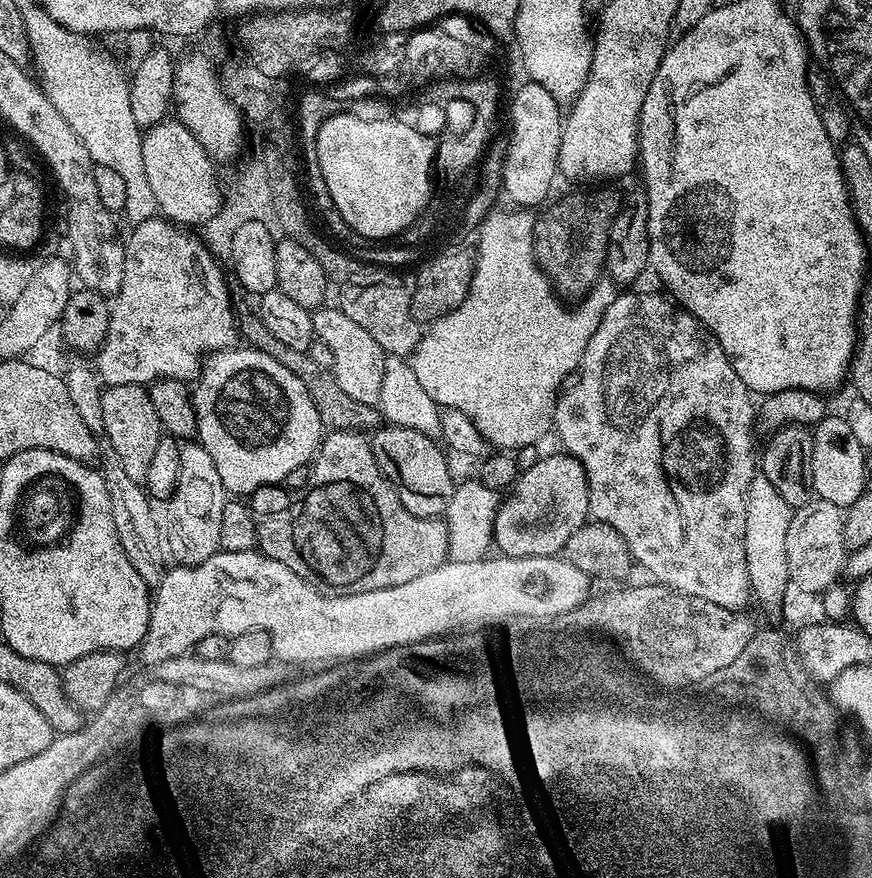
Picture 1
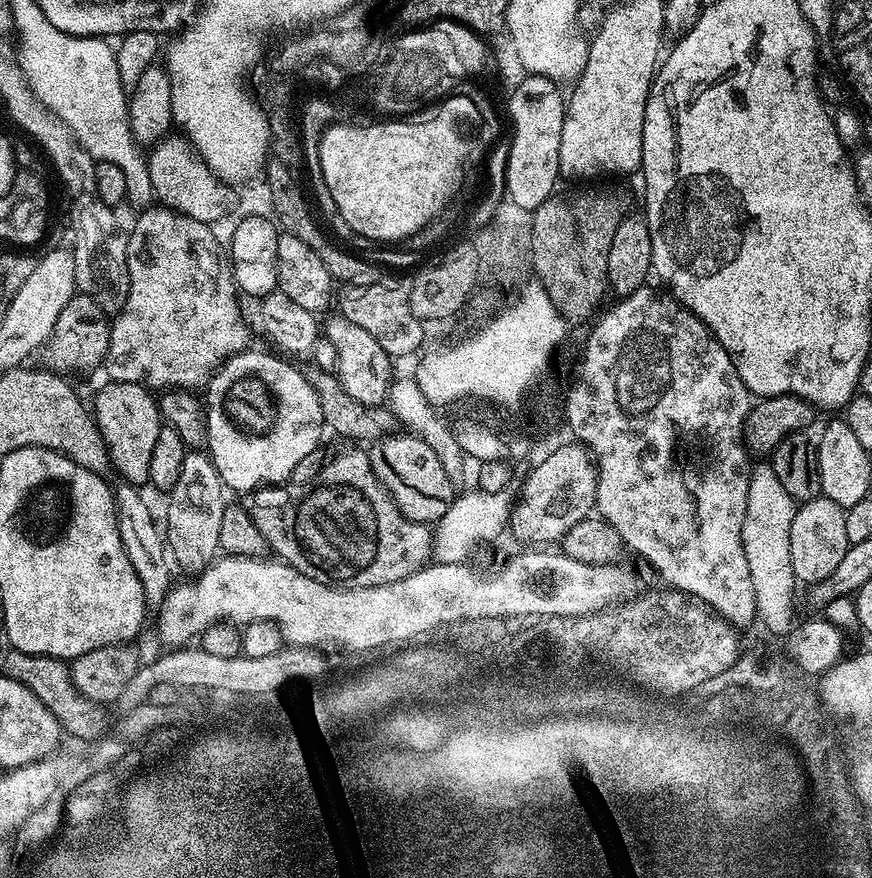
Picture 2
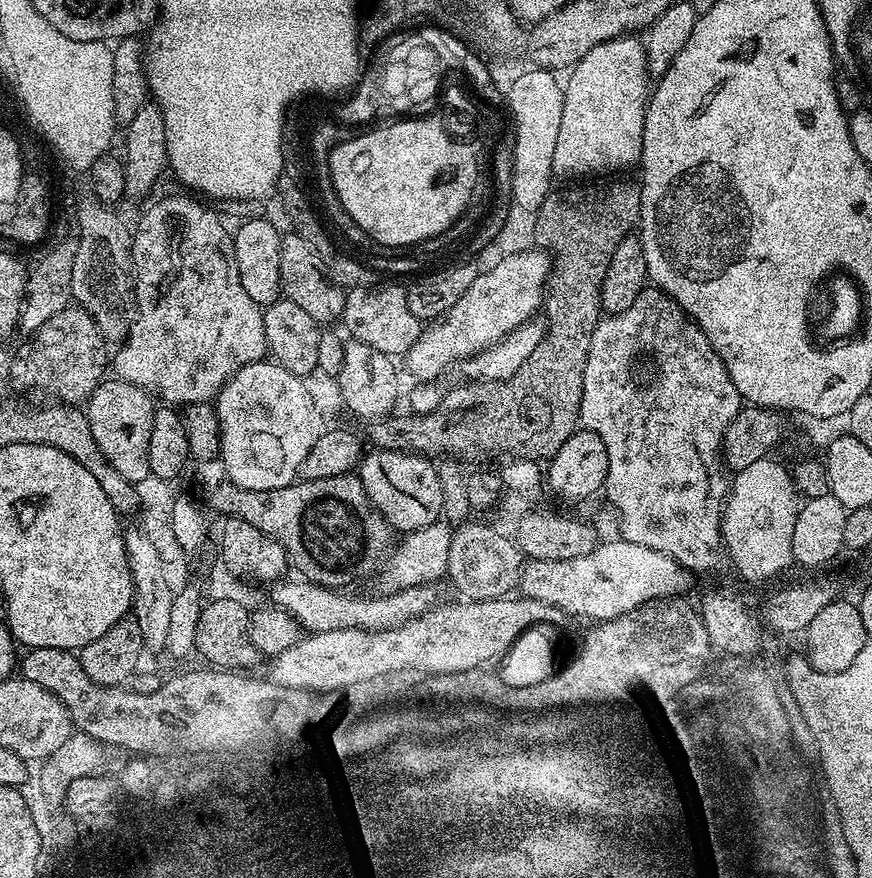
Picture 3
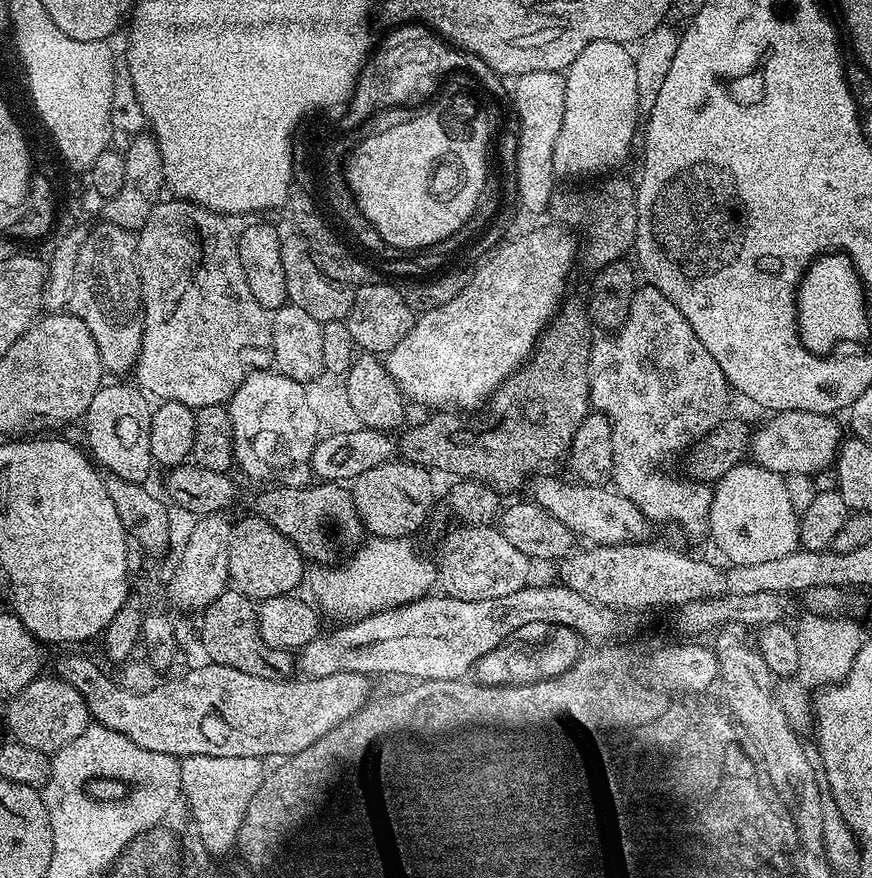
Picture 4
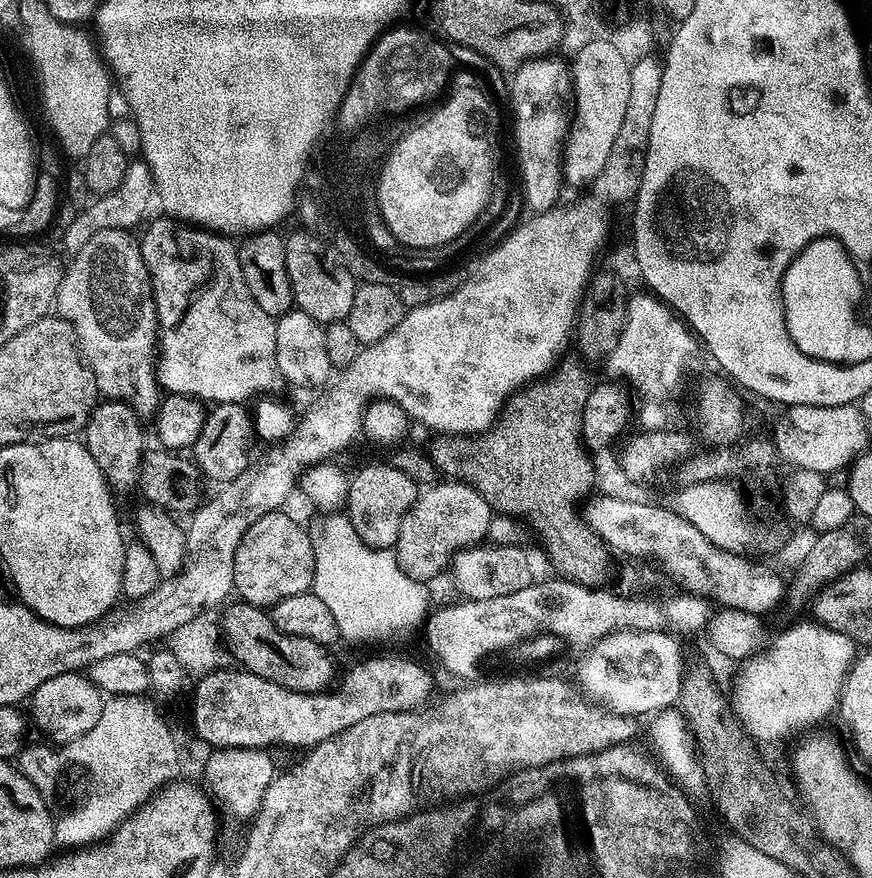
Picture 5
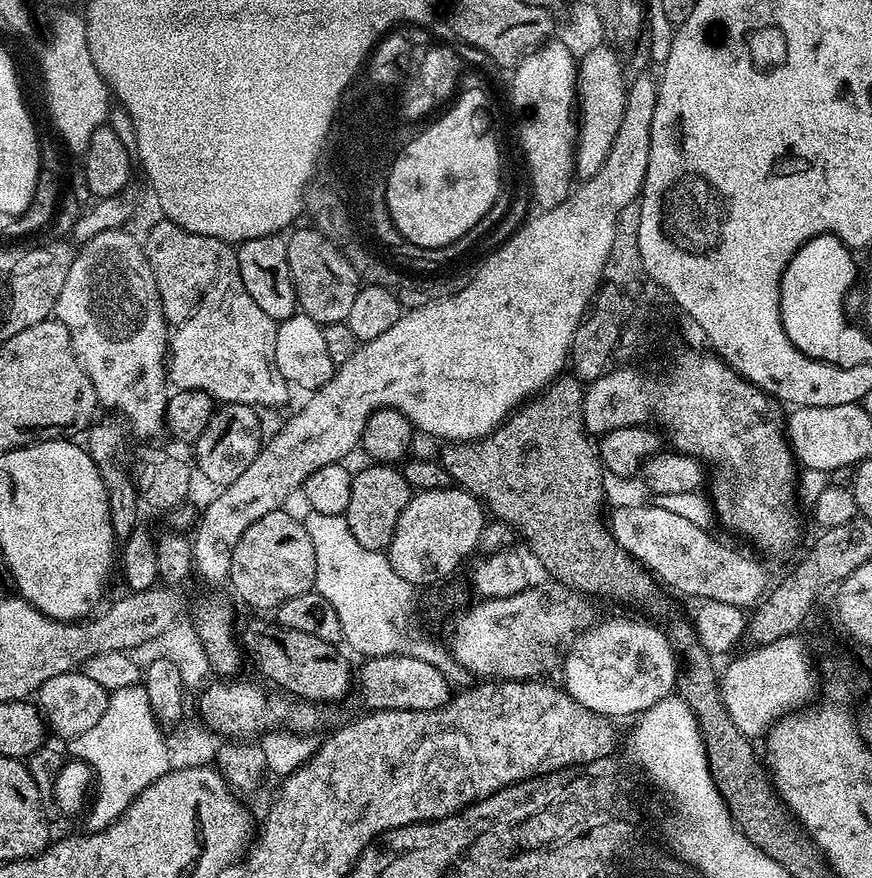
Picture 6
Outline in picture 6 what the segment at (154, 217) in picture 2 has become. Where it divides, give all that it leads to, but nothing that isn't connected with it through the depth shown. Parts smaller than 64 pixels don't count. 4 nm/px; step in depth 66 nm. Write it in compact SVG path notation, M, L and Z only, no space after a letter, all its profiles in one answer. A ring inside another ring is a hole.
M157 220L143 245L150 270L156 275L158 294L168 323L166 371L171 383L177 389L202 390L226 404L251 404L268 408L264 410L276 410L279 404L287 402L290 393L290 385L282 378L274 358L277 321L264 313L254 298L250 298L238 270L236 248L227 240L188 232L172 220Z

